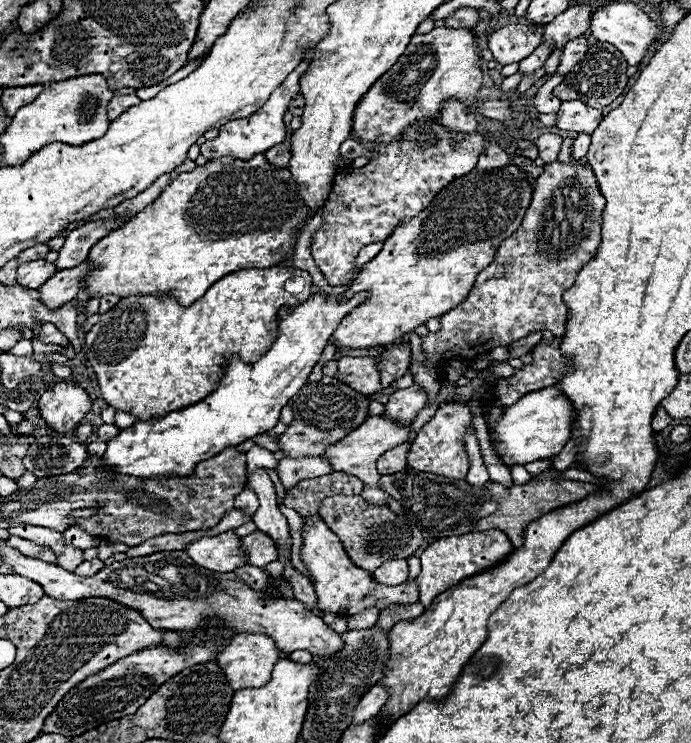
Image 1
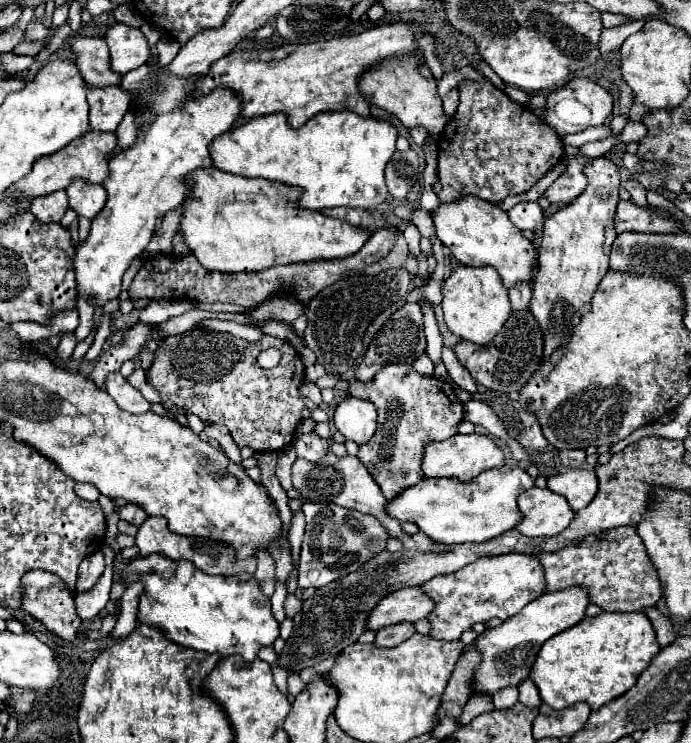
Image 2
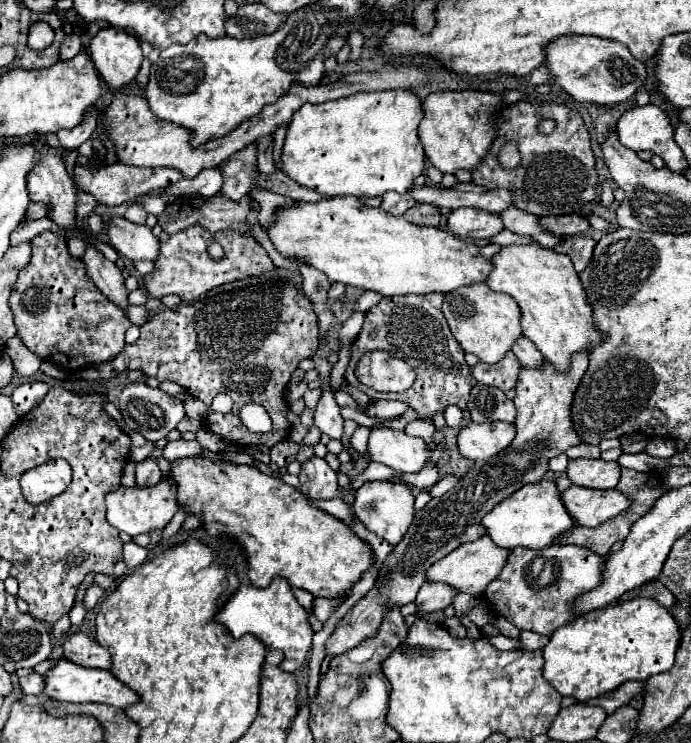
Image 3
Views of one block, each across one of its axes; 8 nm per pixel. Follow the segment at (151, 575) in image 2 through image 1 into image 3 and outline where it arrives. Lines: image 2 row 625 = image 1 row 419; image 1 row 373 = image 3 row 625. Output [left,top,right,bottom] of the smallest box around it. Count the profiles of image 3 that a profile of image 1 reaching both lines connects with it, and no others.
[220,578,312,672]

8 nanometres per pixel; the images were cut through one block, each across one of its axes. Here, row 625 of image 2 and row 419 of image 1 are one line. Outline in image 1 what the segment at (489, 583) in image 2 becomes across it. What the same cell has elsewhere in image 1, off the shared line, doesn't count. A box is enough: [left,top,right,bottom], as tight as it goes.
[408,404,474,480]

